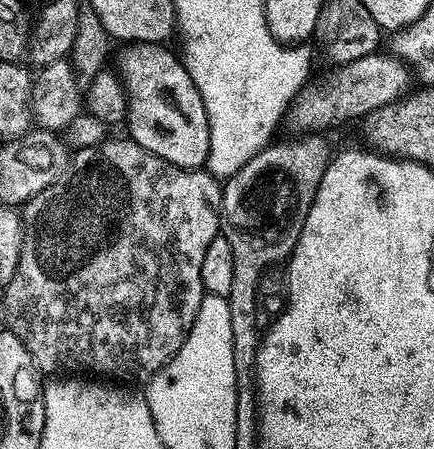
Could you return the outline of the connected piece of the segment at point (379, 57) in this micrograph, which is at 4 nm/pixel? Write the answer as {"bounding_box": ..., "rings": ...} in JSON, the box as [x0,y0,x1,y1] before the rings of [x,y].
{"bounding_box":[289,52,412,132],"rings":[[[376,52],[340,65],[335,79],[324,90],[304,89],[289,111],[290,121],[295,121],[294,129],[299,132],[323,132],[326,126],[335,126],[345,118],[362,120],[374,110],[393,105],[404,97],[412,89],[408,63],[396,58],[394,53],[383,53]]]}

